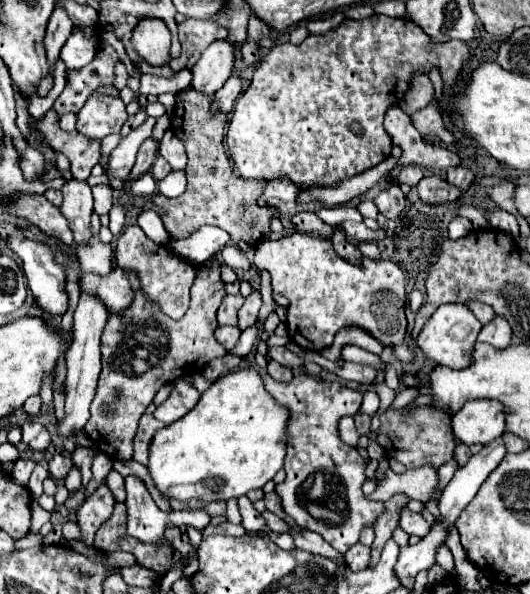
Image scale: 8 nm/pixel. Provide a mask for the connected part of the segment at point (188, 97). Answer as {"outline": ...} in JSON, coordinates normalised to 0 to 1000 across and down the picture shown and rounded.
{"outline":[[[351,146],[332,160],[332,180],[325,190],[325,221],[351,241],[355,315],[336,335],[294,328],[291,342],[309,352],[306,372],[325,402],[351,402],[381,379],[408,379],[434,392],[442,412],[464,406],[483,412],[502,392],[509,392],[509,372],[528,362],[525,352],[494,352],[483,345],[487,328],[498,322],[498,308],[453,301],[442,291],[438,271],[423,251],[423,210],[426,197],[396,194],[400,160],[377,160],[362,146]]]}

